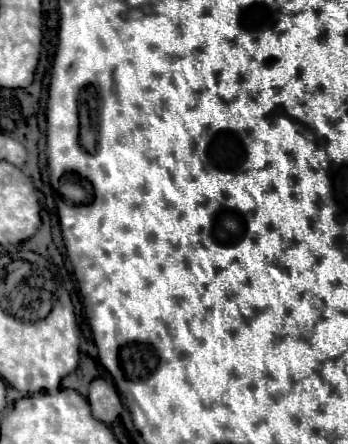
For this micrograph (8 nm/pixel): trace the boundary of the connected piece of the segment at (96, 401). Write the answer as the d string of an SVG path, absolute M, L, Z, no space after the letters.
M104 379L92 381L88 401L92 407L92 415L106 425L114 423L118 415L122 413L122 403L120 403L116 387L112 383L106 383Z

